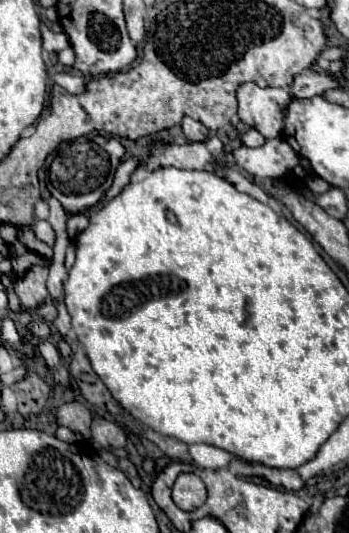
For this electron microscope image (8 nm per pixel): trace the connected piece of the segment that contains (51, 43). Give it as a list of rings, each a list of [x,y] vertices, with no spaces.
[[[44,22],[40,24],[40,32],[42,32],[42,48],[44,50],[64,50],[70,46],[66,34],[52,32]]]

